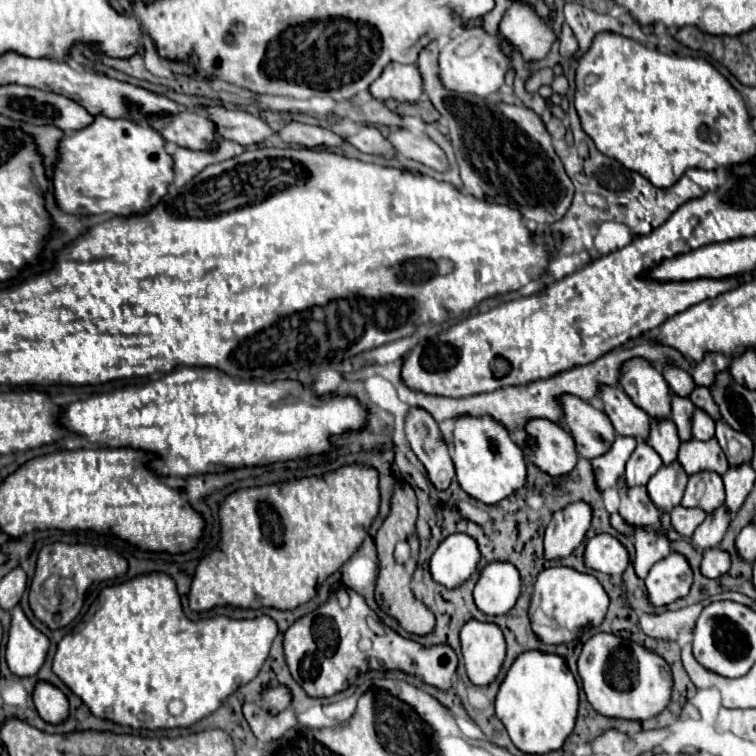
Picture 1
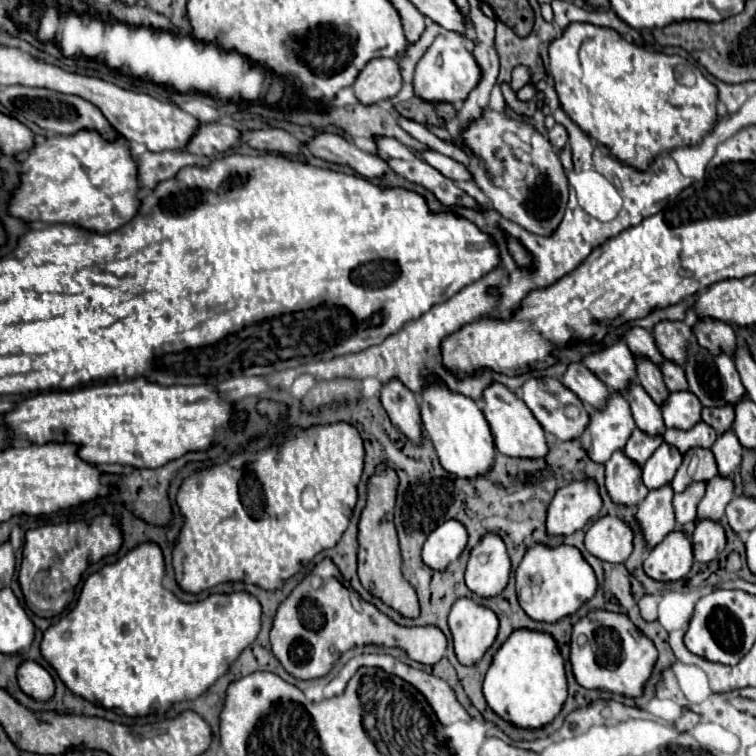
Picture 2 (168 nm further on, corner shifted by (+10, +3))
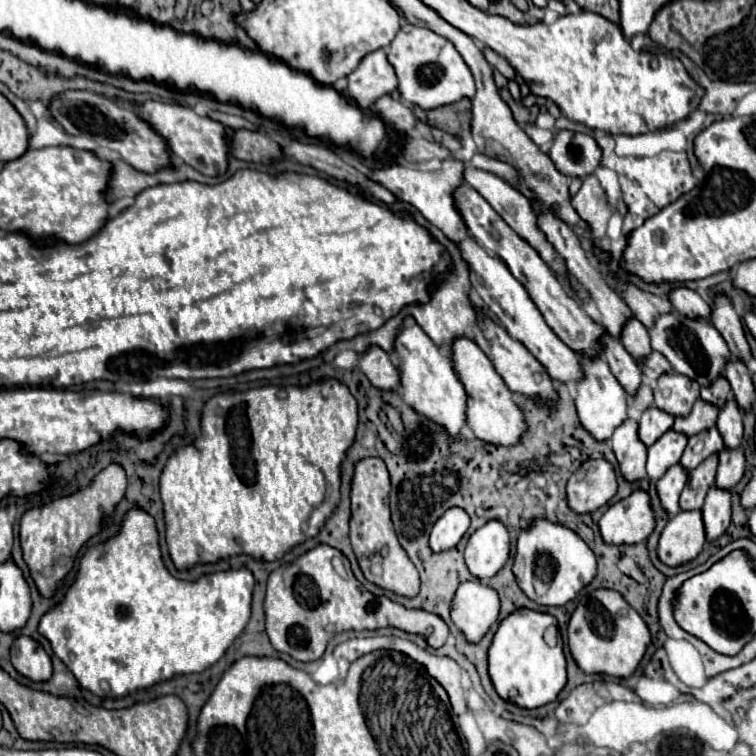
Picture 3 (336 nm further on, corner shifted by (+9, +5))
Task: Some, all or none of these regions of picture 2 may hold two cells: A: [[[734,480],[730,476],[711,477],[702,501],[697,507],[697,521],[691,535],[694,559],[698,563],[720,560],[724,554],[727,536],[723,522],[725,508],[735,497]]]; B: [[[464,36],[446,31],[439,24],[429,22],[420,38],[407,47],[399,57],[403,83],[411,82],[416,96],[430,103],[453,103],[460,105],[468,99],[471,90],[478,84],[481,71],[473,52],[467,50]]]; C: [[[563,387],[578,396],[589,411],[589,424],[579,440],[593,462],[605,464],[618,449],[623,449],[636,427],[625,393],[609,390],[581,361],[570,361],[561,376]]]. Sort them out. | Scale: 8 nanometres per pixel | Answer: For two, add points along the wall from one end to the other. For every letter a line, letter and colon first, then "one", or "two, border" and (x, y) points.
A: two, border (697, 520), (707, 516), (710, 519), (721, 521)
B: two, border (442, 29), (417, 60), (412, 80)
C: two, border (610, 390), (601, 407), (588, 408)

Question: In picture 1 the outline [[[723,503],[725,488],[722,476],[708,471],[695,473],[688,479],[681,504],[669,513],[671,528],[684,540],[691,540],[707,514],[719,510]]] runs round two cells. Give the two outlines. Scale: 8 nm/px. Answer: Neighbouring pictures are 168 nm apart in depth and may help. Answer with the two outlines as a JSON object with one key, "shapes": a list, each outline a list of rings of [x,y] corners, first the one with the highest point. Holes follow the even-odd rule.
{"shapes":[[[[701,471],[691,475],[685,487],[681,505],[712,514],[725,503],[725,488],[721,475]]],[[[681,504],[669,513],[671,528],[674,528],[684,540],[691,540],[692,534],[698,525],[704,522],[705,517],[707,514],[704,511],[697,508],[688,509]]]]}

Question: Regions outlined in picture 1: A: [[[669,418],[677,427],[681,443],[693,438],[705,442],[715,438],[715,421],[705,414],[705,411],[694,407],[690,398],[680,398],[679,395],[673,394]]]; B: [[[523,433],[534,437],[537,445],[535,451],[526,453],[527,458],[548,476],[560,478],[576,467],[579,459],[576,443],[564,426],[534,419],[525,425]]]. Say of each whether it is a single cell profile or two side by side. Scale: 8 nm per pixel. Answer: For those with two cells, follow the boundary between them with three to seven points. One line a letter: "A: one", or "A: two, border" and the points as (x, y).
A: two, border (697, 408), (691, 416), (691, 434), (693, 437)
B: one

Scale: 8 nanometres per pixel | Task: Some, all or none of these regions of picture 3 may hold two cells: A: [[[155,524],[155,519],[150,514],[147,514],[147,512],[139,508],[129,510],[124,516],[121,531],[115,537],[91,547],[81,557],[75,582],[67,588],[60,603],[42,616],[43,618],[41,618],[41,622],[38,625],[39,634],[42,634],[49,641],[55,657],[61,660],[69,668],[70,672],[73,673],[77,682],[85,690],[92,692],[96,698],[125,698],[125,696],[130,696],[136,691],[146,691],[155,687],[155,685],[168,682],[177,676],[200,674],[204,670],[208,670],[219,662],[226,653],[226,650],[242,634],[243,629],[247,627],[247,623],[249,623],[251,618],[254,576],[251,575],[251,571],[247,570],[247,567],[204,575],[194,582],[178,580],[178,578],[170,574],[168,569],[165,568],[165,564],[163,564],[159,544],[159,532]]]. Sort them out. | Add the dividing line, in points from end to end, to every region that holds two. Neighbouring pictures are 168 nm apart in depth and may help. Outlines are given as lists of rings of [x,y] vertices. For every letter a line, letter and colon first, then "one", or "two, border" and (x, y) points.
A: one

